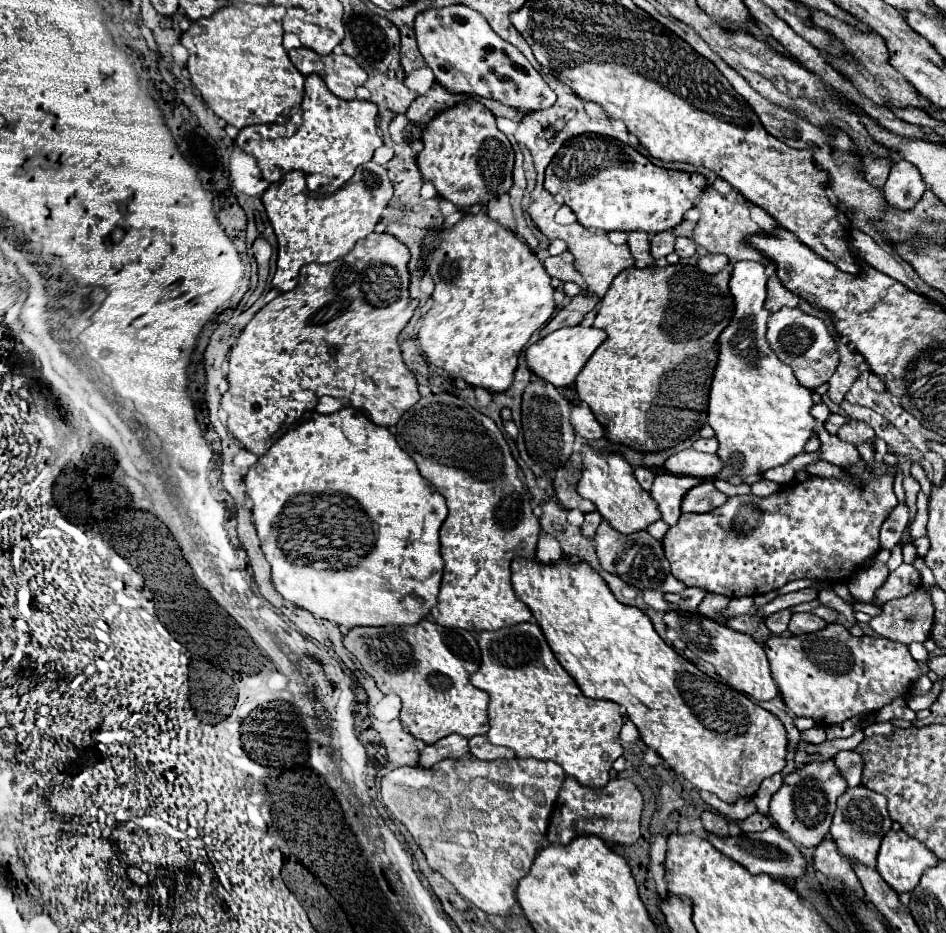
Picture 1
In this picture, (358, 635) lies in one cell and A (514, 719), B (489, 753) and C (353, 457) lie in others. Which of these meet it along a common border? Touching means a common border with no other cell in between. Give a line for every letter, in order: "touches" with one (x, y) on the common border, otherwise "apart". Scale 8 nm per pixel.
A: touches (478, 687)
B: touches (476, 735)
C: touches (387, 625)

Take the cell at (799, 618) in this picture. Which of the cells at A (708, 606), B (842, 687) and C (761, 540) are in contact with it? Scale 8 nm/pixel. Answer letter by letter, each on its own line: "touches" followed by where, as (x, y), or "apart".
A: apart
B: touches (810, 631)
C: apart

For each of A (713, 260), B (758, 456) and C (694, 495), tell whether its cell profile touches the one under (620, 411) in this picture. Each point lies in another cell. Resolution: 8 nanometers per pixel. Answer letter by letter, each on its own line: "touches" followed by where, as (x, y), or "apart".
A: touches (711, 274)
B: touches (718, 343)
C: apart

